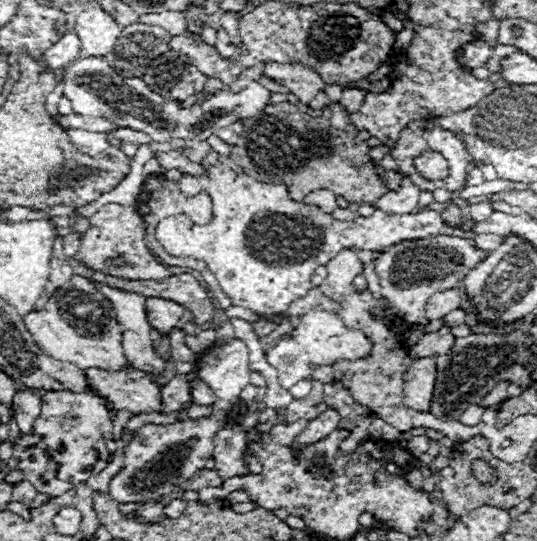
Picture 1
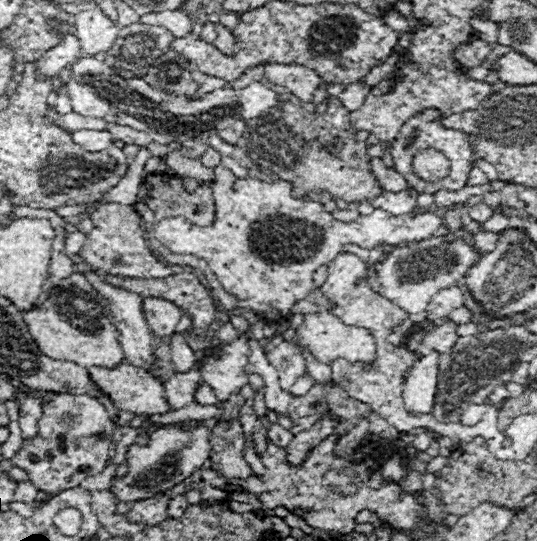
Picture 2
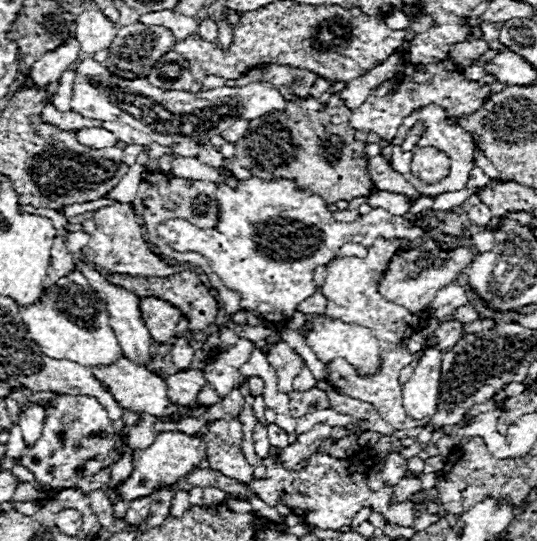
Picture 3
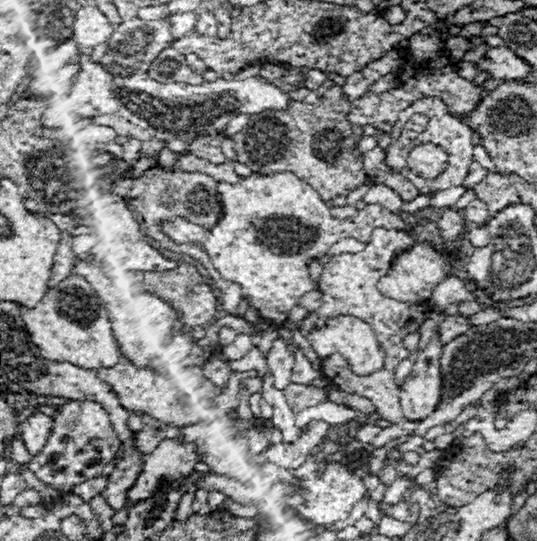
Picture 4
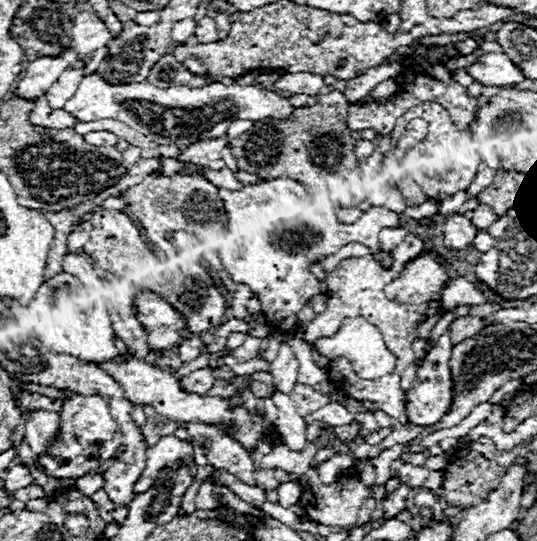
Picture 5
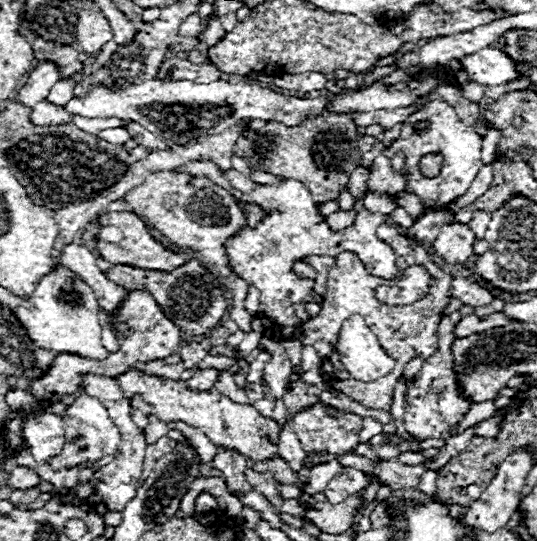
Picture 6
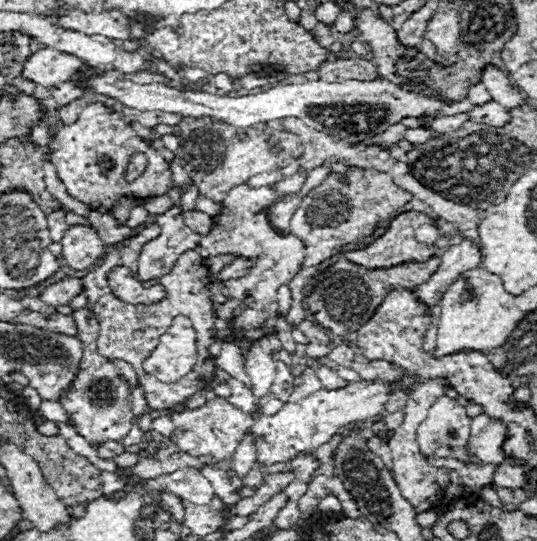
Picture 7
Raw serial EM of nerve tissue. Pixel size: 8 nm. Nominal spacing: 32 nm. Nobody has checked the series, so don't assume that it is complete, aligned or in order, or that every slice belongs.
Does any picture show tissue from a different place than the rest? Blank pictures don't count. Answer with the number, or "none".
none

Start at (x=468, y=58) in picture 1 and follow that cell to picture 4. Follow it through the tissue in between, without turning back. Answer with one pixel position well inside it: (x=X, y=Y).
(x=456, y=47)

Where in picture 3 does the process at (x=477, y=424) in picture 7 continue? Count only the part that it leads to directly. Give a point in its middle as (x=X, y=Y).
(x=31, y=421)

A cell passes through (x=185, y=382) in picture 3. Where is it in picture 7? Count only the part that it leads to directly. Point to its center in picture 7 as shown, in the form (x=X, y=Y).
(x=330, y=380)

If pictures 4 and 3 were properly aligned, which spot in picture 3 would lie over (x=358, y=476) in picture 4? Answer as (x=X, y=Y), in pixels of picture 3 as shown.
(x=361, y=481)

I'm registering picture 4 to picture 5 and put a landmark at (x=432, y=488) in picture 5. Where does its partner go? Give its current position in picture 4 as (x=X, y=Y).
(x=425, y=484)

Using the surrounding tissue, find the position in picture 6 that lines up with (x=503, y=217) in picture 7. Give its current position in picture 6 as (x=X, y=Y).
(x=33, y=217)

